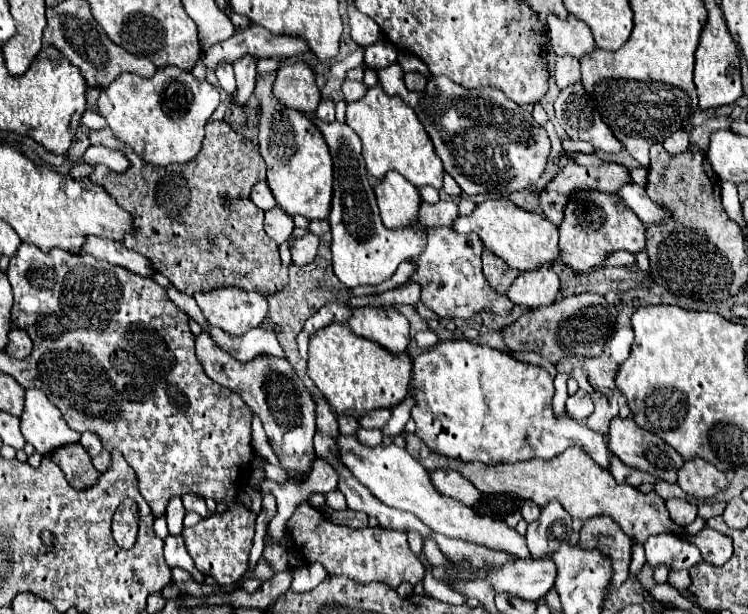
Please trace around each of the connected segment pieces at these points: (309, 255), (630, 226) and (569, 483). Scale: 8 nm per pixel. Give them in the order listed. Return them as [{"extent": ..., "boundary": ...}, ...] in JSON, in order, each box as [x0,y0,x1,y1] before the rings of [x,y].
[{"extent":[292,233,320,265],"boundary":[[[308,233],[306,237],[300,237],[300,239],[292,239],[292,261],[296,265],[308,265],[316,259],[316,253],[318,253],[318,245],[320,245],[320,239],[312,233]]]},{"extent":[558,191,646,273],"boundary":[[[580,191],[570,201],[570,207],[566,207],[566,219],[558,229],[562,263],[578,273],[598,269],[602,259],[614,251],[628,251],[636,255],[646,245],[644,223],[636,215],[630,215],[622,203],[618,203],[616,193],[602,195],[596,191]]]},{"extent":[406,435,732,567],"boundary":[[[406,435],[406,443],[408,443],[408,453],[414,459],[418,459],[418,463],[426,471],[434,471],[438,467],[460,471],[460,475],[464,475],[484,495],[508,493],[508,495],[520,497],[524,501],[530,499],[540,509],[546,507],[550,501],[560,501],[560,505],[566,507],[566,511],[572,515],[572,519],[582,519],[582,521],[606,515],[622,527],[622,531],[630,537],[632,543],[638,543],[638,545],[644,545],[644,541],[654,533],[656,535],[658,533],[672,533],[672,535],[692,543],[694,547],[698,547],[702,553],[702,559],[710,565],[720,567],[732,557],[732,539],[730,537],[720,535],[708,527],[702,529],[698,535],[686,535],[684,529],[670,519],[664,501],[654,491],[644,495],[630,485],[616,483],[612,479],[612,475],[606,469],[598,467],[580,447],[570,447],[562,455],[548,459],[548,461],[528,459],[528,461],[506,463],[506,465],[484,465],[484,463],[462,463],[456,459],[446,459],[444,455],[434,455],[432,451],[428,451],[428,447],[416,435]]]}]

